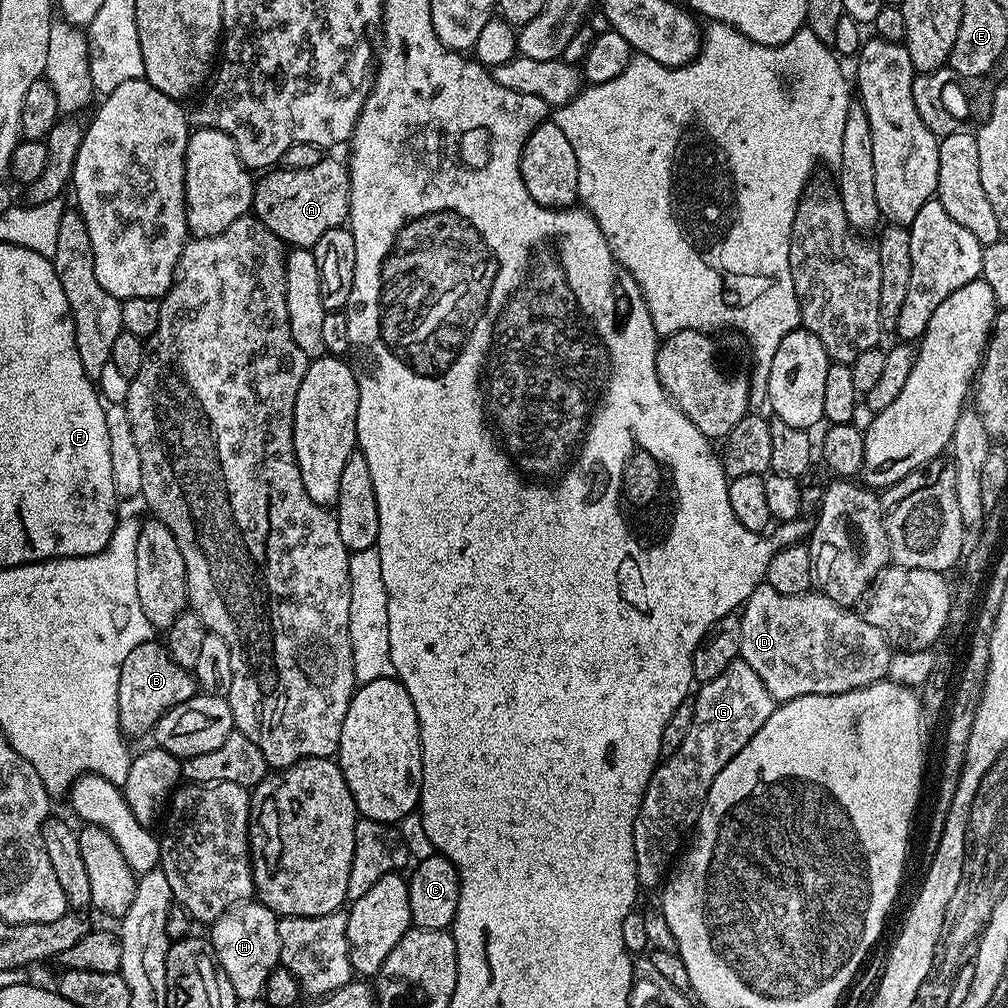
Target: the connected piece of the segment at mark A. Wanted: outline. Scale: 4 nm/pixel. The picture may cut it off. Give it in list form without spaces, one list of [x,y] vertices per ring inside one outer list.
[[[321,158],[310,170],[290,170],[283,166],[265,171],[255,181],[252,212],[278,239],[292,248],[313,248],[326,230],[341,227],[350,210],[350,174],[343,159]]]

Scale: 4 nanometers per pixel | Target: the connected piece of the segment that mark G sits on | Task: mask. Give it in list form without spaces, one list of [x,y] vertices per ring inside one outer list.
[[[739,658],[732,660],[730,666],[726,666],[726,670],[718,674],[718,678],[705,680],[695,689],[692,700],[694,718],[690,722],[690,730],[686,730],[682,746],[678,746],[674,754],[663,757],[657,764],[646,786],[642,806],[634,818],[634,858],[636,877],[641,889],[652,888],[656,883],[657,887],[669,875],[674,861],[681,855],[686,837],[695,829],[702,814],[702,806],[706,802],[706,794],[710,794],[710,786],[714,786],[714,778],[718,778],[718,774],[722,774],[722,766],[726,766],[726,762],[730,762],[730,758],[734,758],[734,754],[738,754],[738,750],[742,750],[742,746],[746,746],[746,742],[750,742],[750,738],[754,738],[754,734],[758,734],[758,730],[766,726],[766,718],[770,718],[776,707],[778,701],[772,697],[770,690],[766,690],[762,678],[758,678],[758,674],[750,670],[748,663]]]

